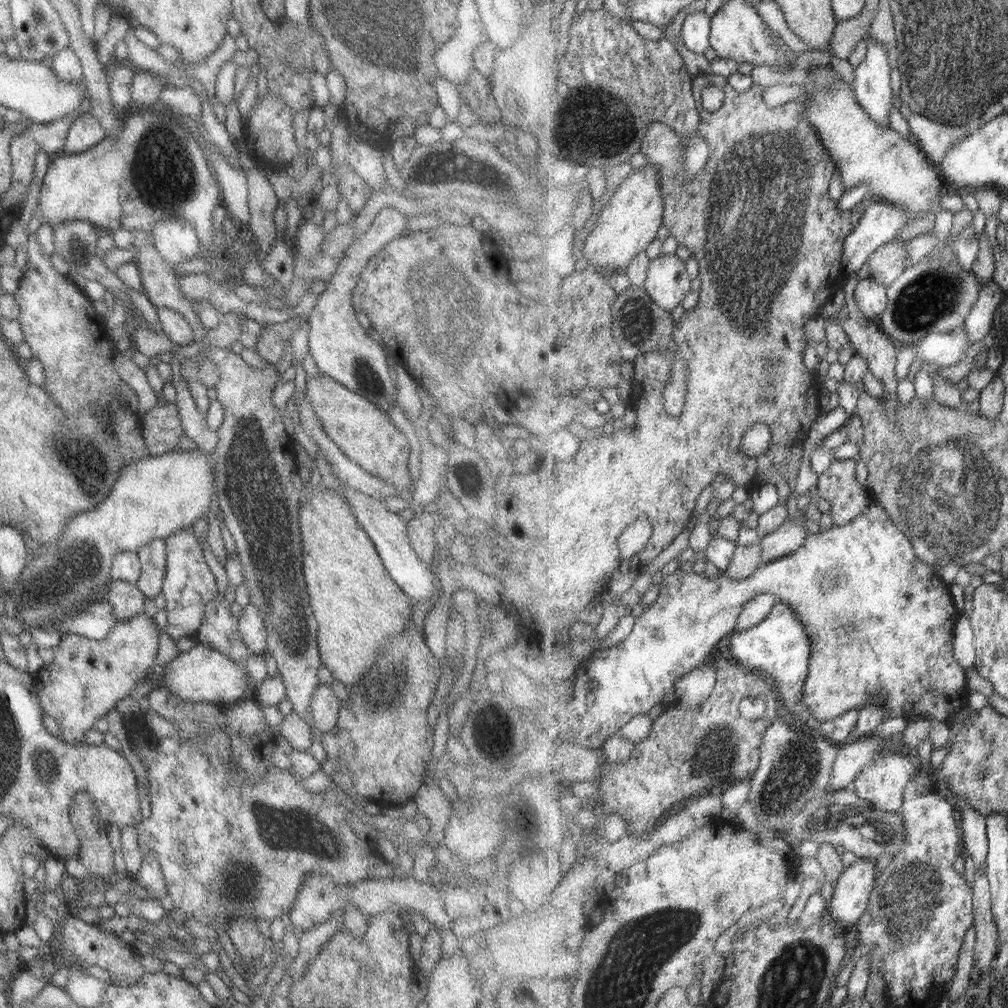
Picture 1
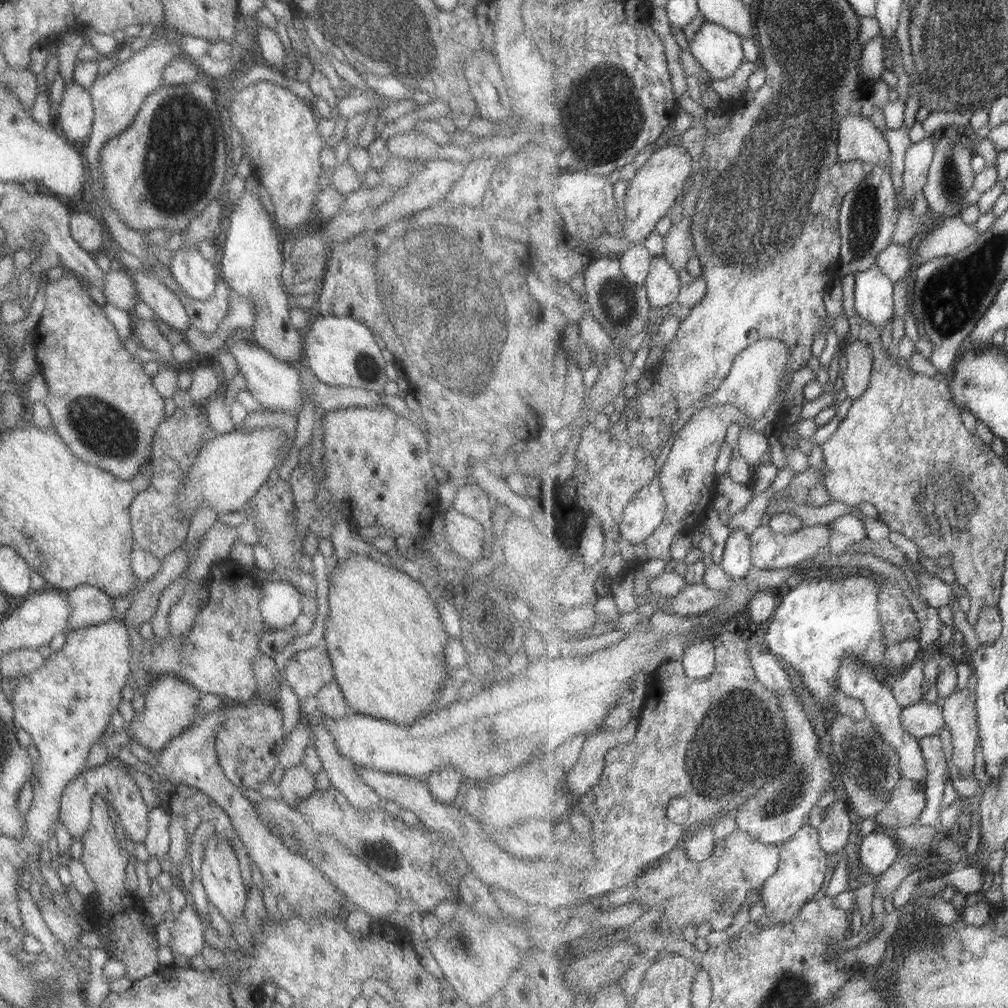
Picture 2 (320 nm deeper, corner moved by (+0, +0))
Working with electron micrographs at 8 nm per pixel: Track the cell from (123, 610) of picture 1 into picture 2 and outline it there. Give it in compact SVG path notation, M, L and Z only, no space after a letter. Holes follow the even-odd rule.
M83 585L69 589L65 592L65 595L67 607L69 607L69 617L66 618L65 632L111 620L113 598L109 598L102 590L100 591L92 586Z

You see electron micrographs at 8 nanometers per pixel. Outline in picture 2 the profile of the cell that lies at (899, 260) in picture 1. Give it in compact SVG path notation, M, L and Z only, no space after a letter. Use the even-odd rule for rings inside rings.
M961 216L943 220L940 227L923 236L914 245L915 265L963 252L975 244L981 235L982 233L973 225L967 224Z

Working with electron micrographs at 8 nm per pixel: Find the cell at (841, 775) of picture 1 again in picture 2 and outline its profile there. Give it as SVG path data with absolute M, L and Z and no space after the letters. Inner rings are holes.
M921 700L917 704L903 709L903 726L919 740L937 738L941 730L947 727L943 707L939 703Z

